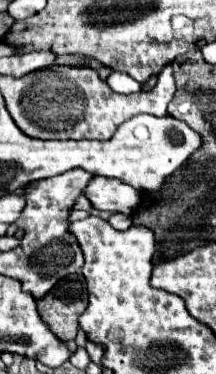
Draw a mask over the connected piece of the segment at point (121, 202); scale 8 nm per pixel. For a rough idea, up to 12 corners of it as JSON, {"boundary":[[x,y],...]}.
{"boundary":[[93,177],[85,195],[101,211],[133,215],[139,191]]}

